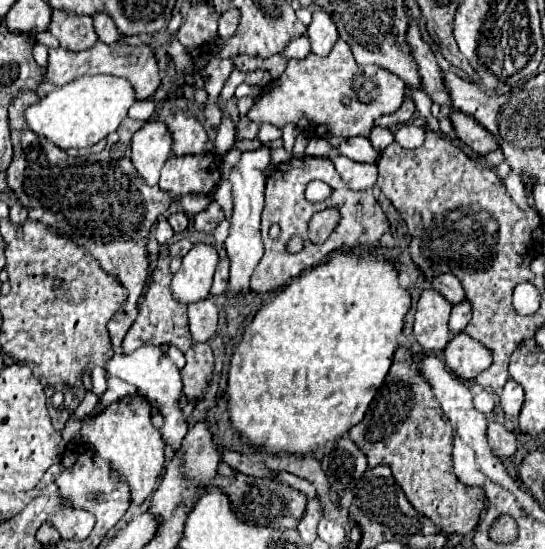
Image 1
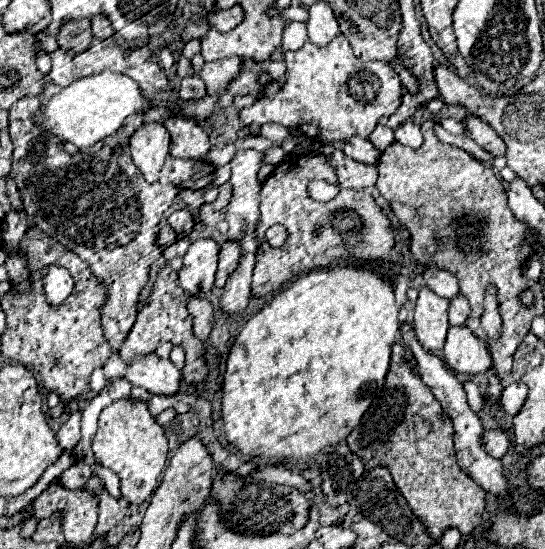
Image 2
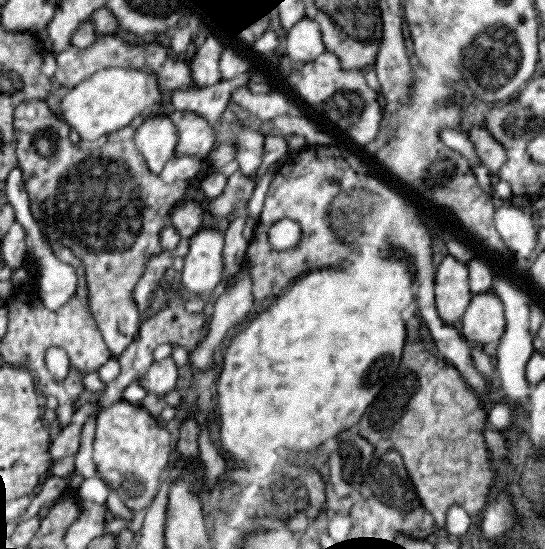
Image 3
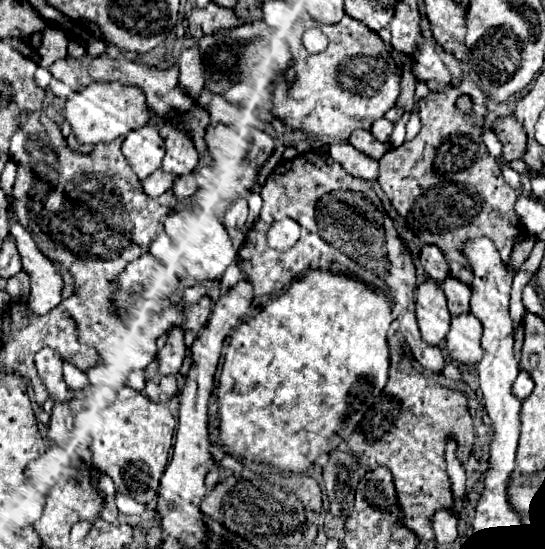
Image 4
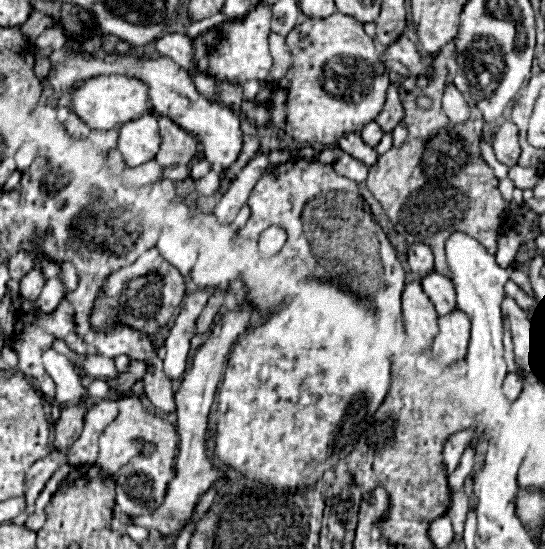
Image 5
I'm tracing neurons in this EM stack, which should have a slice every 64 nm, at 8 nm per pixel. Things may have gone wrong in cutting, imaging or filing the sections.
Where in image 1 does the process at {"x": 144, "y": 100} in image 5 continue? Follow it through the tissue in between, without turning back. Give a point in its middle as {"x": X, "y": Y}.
{"x": 80, "y": 116}

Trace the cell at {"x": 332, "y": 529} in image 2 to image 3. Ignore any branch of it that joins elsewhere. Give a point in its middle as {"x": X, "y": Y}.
{"x": 340, "y": 526}

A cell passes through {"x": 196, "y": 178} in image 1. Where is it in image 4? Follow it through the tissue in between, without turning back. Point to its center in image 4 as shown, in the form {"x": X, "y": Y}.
{"x": 157, "y": 185}

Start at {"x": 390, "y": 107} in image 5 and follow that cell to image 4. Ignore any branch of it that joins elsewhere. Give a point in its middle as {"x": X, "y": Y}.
{"x": 407, "y": 97}

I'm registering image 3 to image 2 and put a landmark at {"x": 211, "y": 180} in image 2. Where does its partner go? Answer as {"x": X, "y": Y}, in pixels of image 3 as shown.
{"x": 218, "y": 175}

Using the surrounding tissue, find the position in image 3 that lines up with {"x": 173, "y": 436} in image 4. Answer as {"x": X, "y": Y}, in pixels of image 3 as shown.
{"x": 169, "y": 447}

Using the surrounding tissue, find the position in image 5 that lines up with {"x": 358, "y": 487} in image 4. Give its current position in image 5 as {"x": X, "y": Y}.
{"x": 360, "y": 498}

